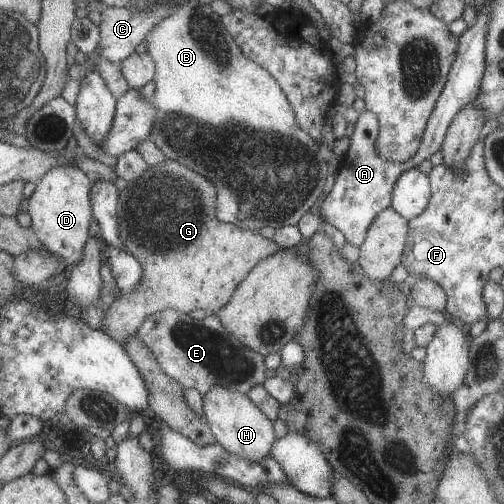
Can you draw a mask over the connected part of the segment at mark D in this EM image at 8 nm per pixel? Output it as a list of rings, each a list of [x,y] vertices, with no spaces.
[[[57,166],[36,184],[30,199],[28,211],[33,220],[32,230],[42,240],[42,244],[53,254],[67,260],[67,267],[79,265],[82,261],[83,244],[89,236],[91,204],[89,188],[91,182],[77,166]]]

